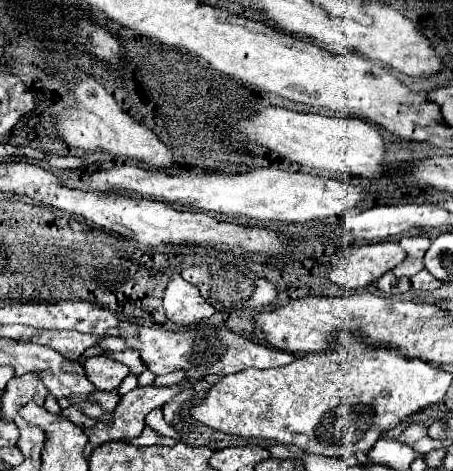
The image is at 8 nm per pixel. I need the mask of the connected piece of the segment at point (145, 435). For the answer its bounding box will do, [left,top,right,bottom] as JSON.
[123,427,178,447]

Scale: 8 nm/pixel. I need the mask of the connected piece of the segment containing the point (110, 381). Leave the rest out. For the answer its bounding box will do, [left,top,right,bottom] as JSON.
[84,355,130,391]

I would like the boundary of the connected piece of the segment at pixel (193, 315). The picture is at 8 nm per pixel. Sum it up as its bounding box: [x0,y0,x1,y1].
[164,275,216,325]

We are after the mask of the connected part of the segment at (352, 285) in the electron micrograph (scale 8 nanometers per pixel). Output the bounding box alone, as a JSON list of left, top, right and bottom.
[328,243,406,289]

